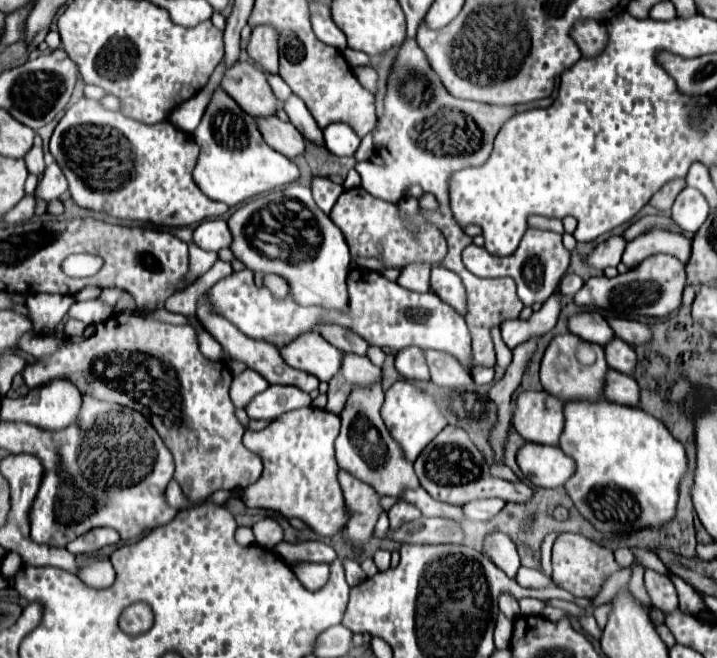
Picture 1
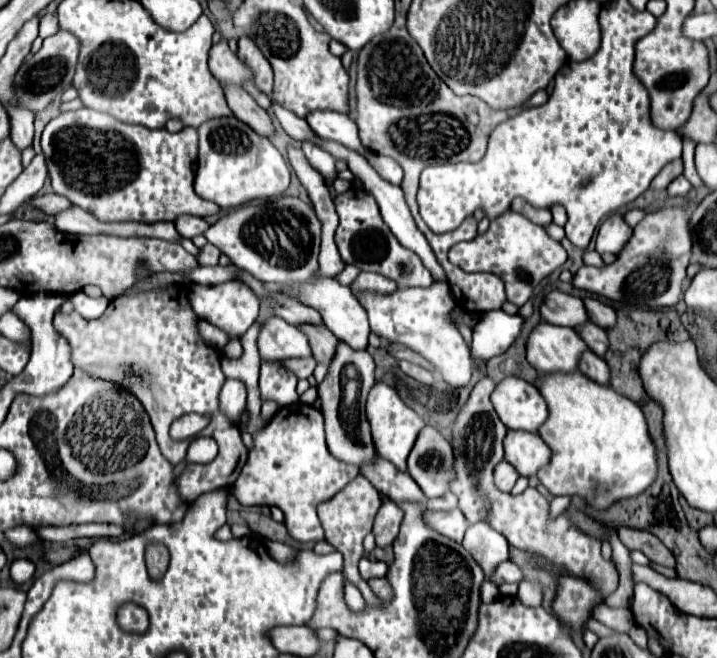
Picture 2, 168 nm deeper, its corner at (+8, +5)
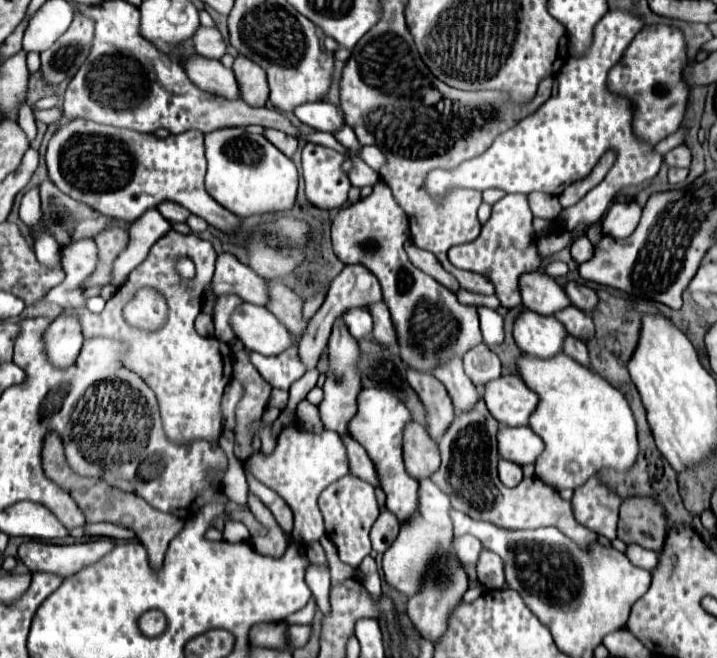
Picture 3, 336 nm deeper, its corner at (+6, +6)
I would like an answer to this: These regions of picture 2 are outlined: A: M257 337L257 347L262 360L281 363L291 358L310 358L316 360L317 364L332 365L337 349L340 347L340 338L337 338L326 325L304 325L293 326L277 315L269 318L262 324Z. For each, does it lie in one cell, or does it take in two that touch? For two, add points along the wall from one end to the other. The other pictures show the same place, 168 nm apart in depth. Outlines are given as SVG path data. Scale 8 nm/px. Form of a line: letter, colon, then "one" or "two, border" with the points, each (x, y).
A: two, border (300, 327), (308, 339), (312, 356)

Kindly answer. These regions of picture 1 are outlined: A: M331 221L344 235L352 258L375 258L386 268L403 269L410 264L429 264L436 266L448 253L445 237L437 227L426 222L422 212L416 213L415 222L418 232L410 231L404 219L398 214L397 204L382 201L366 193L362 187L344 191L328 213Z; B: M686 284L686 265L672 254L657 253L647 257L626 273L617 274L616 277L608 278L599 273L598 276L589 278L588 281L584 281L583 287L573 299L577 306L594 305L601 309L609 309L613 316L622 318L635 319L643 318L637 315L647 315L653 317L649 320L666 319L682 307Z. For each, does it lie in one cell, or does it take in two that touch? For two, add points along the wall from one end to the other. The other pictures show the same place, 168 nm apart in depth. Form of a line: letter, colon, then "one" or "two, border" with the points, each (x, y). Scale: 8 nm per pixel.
A: one
B: one

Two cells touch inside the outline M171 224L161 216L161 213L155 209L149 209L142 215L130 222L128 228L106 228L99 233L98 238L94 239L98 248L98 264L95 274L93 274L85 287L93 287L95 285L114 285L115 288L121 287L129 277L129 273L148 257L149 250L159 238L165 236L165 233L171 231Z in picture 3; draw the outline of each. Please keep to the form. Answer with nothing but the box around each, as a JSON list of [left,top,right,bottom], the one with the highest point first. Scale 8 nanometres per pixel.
[[111,209,171,287],[85,228,128,287]]

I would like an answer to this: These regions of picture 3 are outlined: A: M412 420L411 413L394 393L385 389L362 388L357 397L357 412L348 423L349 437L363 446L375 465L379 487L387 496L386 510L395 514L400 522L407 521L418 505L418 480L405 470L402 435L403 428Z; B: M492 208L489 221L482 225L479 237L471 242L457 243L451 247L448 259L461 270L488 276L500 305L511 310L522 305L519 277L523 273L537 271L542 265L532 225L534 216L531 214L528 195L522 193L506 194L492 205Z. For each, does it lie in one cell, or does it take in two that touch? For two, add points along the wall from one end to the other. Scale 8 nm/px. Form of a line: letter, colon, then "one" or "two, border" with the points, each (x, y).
A: one
B: one

